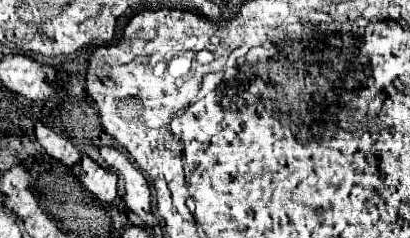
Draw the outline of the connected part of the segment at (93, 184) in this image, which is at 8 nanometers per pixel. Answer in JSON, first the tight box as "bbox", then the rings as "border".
{"bbox":[71,155,117,201],"border":[[[81,155],[81,161],[71,167],[73,175],[101,201],[113,201],[117,197],[117,175],[115,171],[101,167],[89,155]]]}

